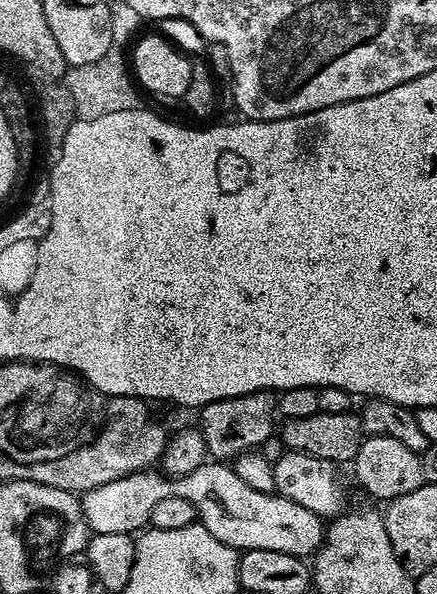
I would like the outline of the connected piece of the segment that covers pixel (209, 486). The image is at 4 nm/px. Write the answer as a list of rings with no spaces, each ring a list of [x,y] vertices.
[[[208,460],[201,468],[180,478],[164,476],[155,468],[133,472],[129,476],[121,476],[121,480],[86,491],[81,505],[88,527],[94,533],[134,535],[150,523],[154,506],[165,500],[165,496],[181,496],[181,500],[189,500],[197,511],[198,521],[209,528],[221,544],[229,544],[240,552],[285,552],[294,558],[306,559],[323,545],[325,522],[318,514],[274,492],[266,494],[257,492],[257,488],[249,488],[249,484],[237,476],[235,469],[219,460]]]

